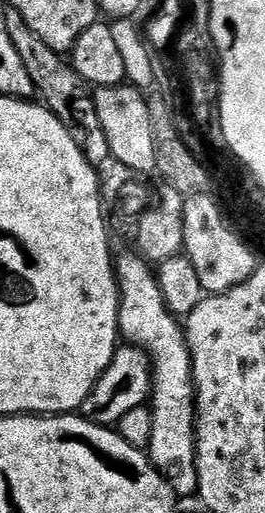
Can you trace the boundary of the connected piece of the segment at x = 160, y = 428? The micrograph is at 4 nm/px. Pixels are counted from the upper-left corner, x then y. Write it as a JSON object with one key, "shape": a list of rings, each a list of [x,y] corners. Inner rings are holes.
{"shape":[[[142,255],[118,256],[117,278],[122,338],[128,344],[142,347],[151,359],[151,464],[159,470],[159,476],[170,485],[176,496],[194,496],[199,490],[195,460],[195,378],[191,372],[191,350],[184,324],[165,305],[156,272]]]}

